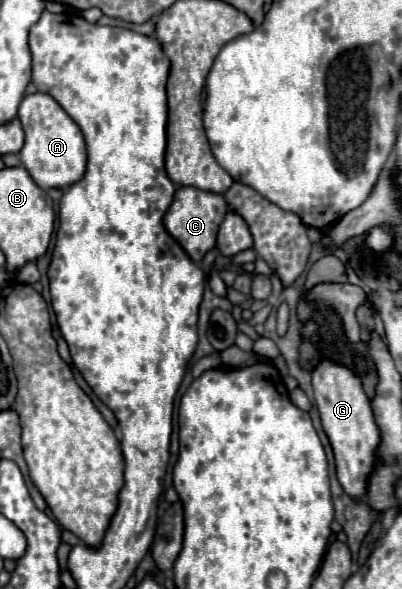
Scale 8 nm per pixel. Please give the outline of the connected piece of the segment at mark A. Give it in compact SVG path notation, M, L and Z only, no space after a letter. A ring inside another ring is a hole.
M44 92L28 94L20 102L18 120L26 134L24 148L20 150L20 160L42 190L66 188L84 176L86 146L82 130L50 94Z

